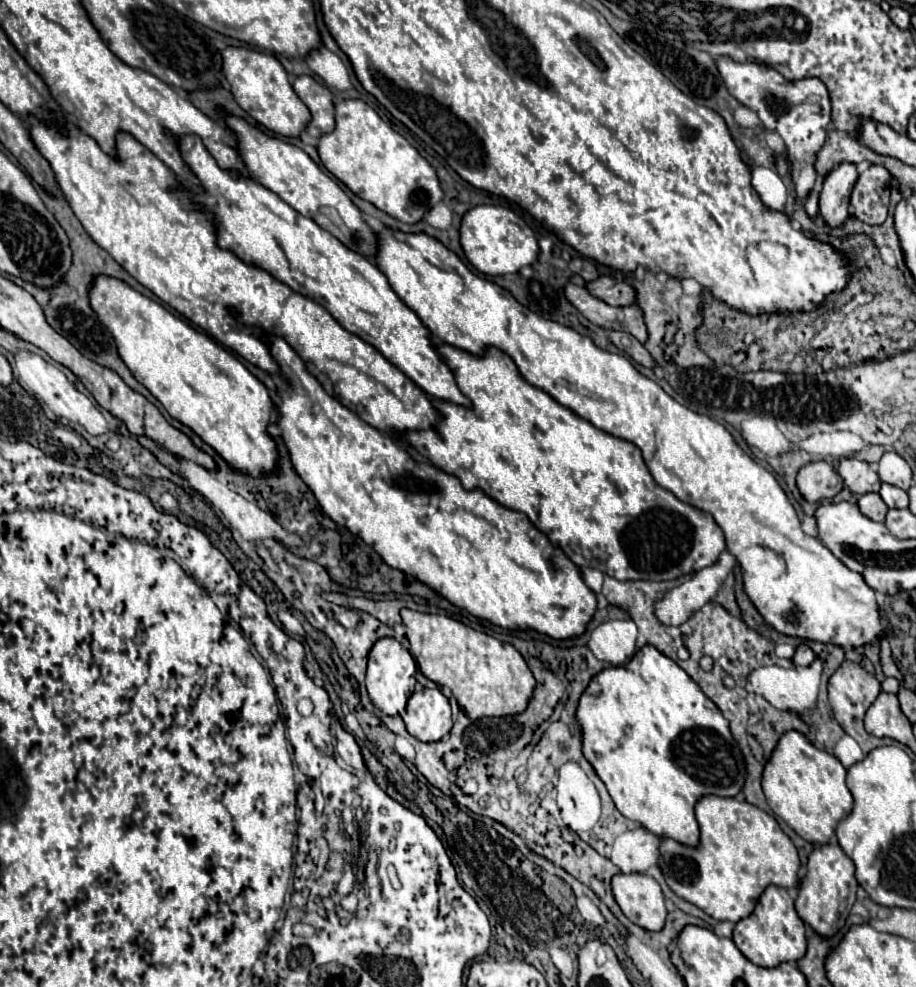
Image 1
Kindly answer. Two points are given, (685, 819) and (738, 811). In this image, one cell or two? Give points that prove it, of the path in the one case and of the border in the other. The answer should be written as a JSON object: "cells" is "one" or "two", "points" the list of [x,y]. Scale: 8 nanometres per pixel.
{"cells":"two","points":[[662,839],[670,838],[683,843],[683,846],[699,847],[700,828],[695,814],[697,802],[705,796],[737,797]]}

